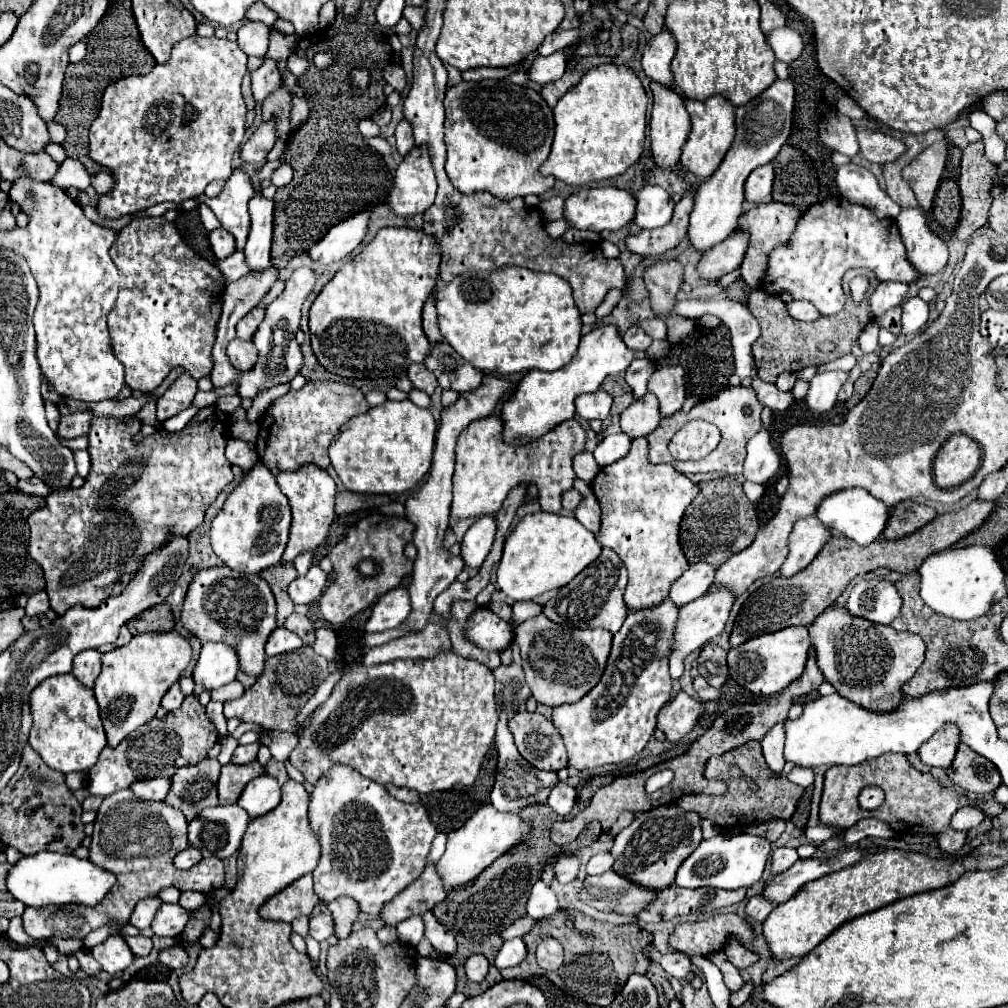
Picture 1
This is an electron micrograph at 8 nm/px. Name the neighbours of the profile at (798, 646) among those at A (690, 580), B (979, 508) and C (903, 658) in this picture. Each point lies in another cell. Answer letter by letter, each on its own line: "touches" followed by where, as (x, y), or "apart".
A: apart
B: touches (769, 632)
C: touches (809, 637)

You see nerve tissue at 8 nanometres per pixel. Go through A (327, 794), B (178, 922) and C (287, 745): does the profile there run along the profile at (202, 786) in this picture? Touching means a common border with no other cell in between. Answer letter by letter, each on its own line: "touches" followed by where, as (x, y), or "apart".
A: apart
B: apart
C: apart

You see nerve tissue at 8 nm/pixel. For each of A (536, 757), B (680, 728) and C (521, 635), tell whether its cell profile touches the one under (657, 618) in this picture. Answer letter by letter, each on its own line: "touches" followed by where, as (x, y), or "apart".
A: touches (562, 741)
B: touches (658, 712)
C: touches (595, 683)

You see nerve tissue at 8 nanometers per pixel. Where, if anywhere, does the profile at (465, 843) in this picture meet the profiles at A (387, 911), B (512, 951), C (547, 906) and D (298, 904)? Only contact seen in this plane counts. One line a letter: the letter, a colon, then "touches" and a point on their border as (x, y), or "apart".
A: touches (441, 877)
B: apart
C: apart
D: apart

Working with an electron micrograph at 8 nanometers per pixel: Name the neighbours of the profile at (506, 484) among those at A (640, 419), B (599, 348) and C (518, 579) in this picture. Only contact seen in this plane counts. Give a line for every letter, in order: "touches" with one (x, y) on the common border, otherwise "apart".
A: apart
B: touches (533, 439)
C: touches (549, 511)

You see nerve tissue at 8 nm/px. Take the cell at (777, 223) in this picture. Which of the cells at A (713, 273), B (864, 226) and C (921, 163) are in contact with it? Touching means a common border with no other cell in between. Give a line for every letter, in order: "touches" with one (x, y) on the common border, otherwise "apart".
A: touches (747, 245)
B: touches (779, 246)
C: apart

